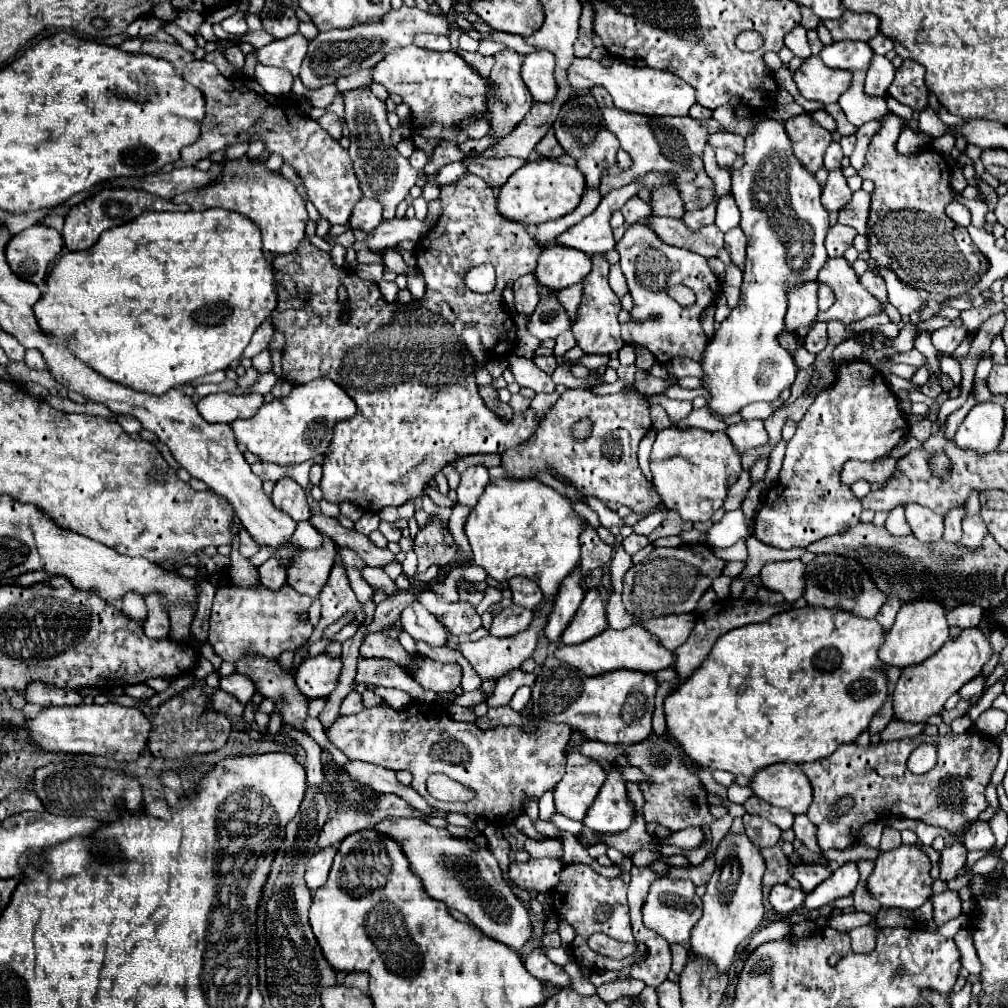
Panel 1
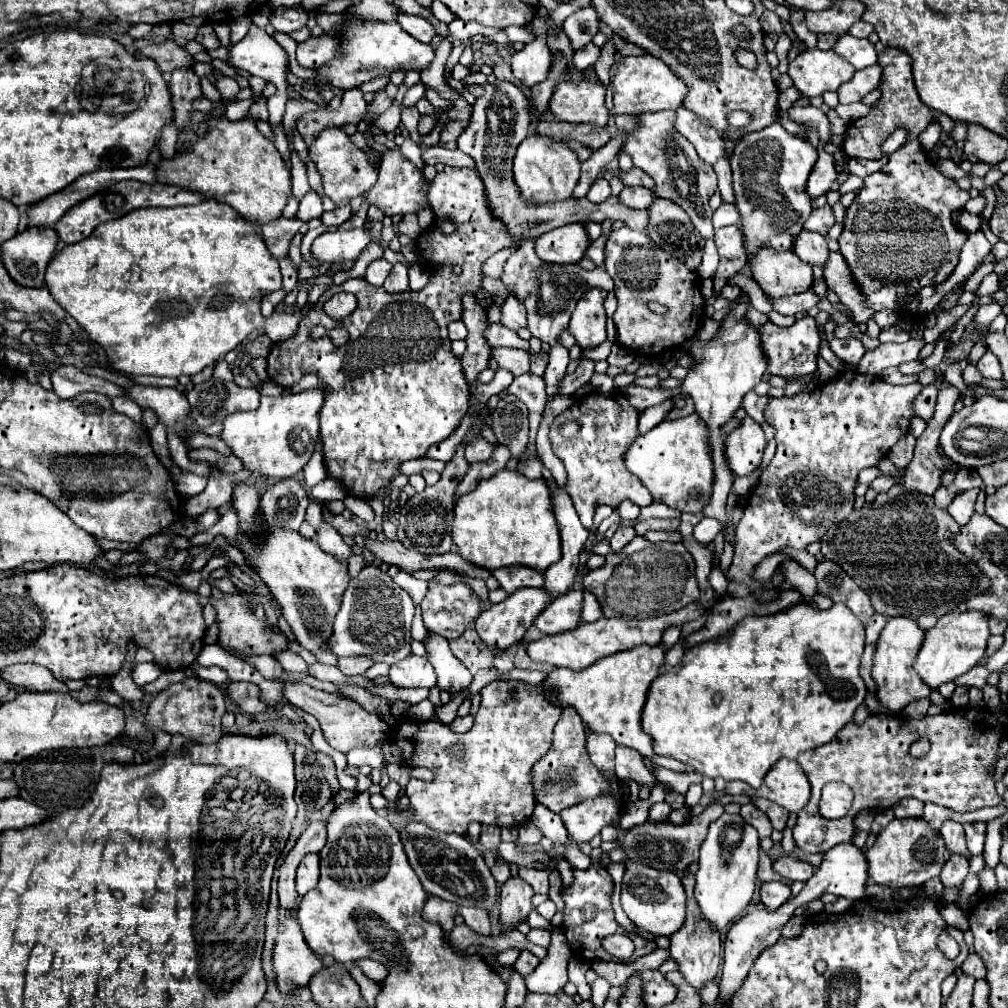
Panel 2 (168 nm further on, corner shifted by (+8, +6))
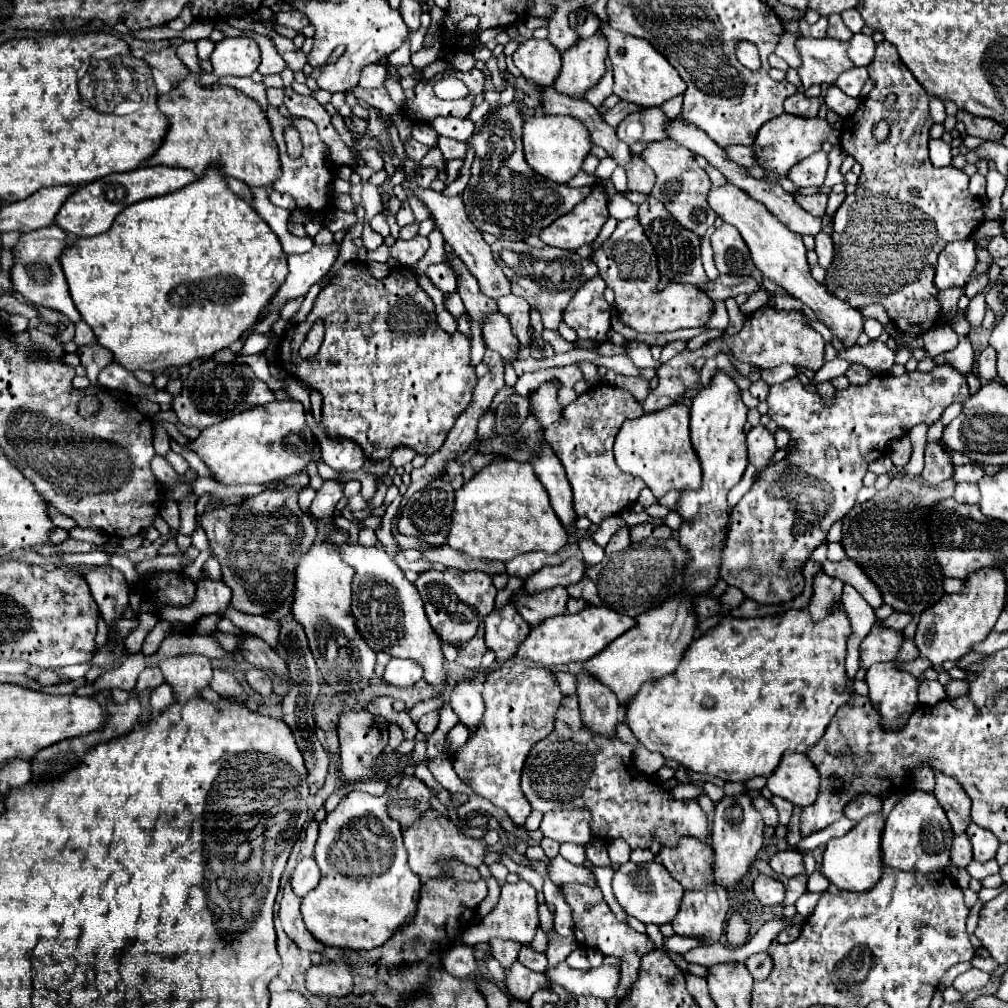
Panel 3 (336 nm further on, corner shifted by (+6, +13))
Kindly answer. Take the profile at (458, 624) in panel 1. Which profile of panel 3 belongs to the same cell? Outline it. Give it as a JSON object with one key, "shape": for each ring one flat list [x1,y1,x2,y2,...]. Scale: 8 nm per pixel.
{"shape":[[428,571,422,573,414,585,418,587,420,597,424,599,424,609,430,625,442,639,450,643,464,643,472,639,478,625,484,621,484,615,488,615,494,609,496,587,492,585,490,575,482,571]]}

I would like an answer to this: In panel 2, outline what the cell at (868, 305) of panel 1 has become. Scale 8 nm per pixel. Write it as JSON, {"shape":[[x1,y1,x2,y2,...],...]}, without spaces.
{"shape":[[802,230,794,238,794,252,798,258,802,258,808,264,820,264,824,266,828,260,828,246,822,234,814,234,810,230]]}

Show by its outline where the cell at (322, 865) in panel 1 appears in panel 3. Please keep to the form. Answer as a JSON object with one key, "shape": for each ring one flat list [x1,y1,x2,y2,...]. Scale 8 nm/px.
{"shape":[[306,857,296,865,290,885,298,897,304,897,308,891,312,891,318,885,318,881,320,881,320,869,316,865,316,859]]}

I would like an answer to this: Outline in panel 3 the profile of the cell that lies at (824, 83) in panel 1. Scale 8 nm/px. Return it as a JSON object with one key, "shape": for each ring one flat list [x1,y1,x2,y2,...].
{"shape":[[798,37,796,49,802,57,798,75,804,89,822,83,832,85,840,73,854,67,854,63,848,57,848,43,842,43,838,39]]}

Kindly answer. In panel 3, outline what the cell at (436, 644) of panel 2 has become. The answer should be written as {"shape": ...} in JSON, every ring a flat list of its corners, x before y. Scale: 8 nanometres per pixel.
{"shape":[[460,679,452,687,452,691,448,691,448,703,452,705,460,721,468,725,468,729,480,723,484,713,484,701,472,679]]}

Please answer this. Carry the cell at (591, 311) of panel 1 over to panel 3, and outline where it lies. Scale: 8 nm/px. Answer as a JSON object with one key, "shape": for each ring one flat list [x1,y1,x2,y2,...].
{"shape":[[590,279,568,303,564,323,576,331,578,339,606,339,610,327,610,305,604,299,604,289,604,279]]}

